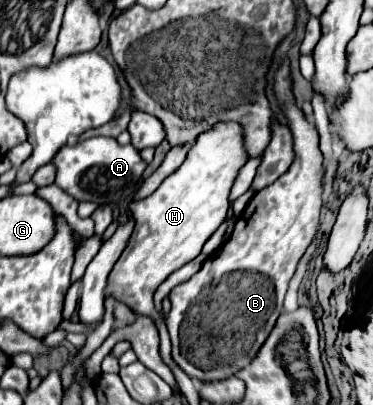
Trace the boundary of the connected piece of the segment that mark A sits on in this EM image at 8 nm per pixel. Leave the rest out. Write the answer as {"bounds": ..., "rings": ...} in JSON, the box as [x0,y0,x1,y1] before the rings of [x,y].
{"bounds":[53,136,147,206],"rings":[[[105,136],[63,146],[53,158],[53,164],[57,166],[55,184],[59,188],[71,194],[77,202],[95,202],[97,206],[119,206],[131,202],[135,192],[141,188],[143,172],[147,168],[147,162],[141,158],[135,146],[121,146],[115,138]]]}

